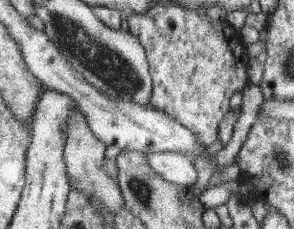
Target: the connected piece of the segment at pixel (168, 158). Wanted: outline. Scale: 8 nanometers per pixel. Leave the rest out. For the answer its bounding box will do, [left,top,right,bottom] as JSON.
[146,151,197,187]

